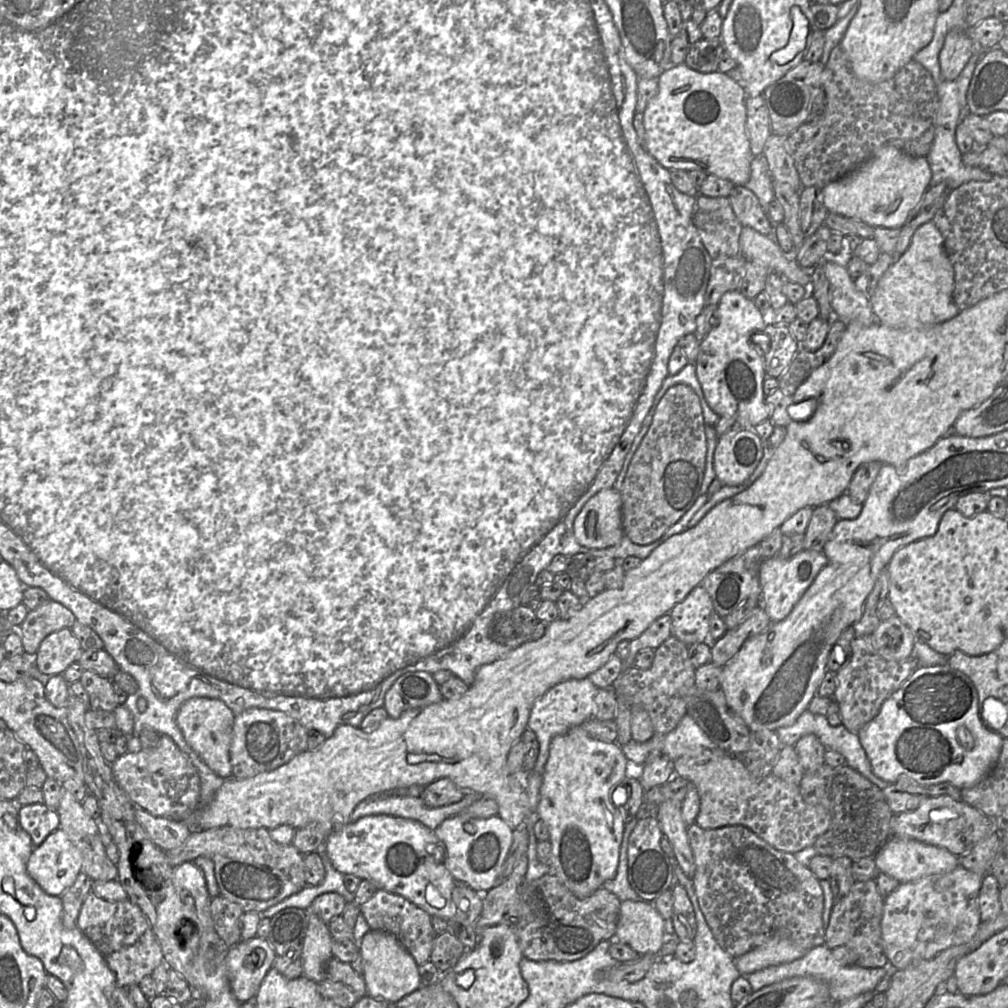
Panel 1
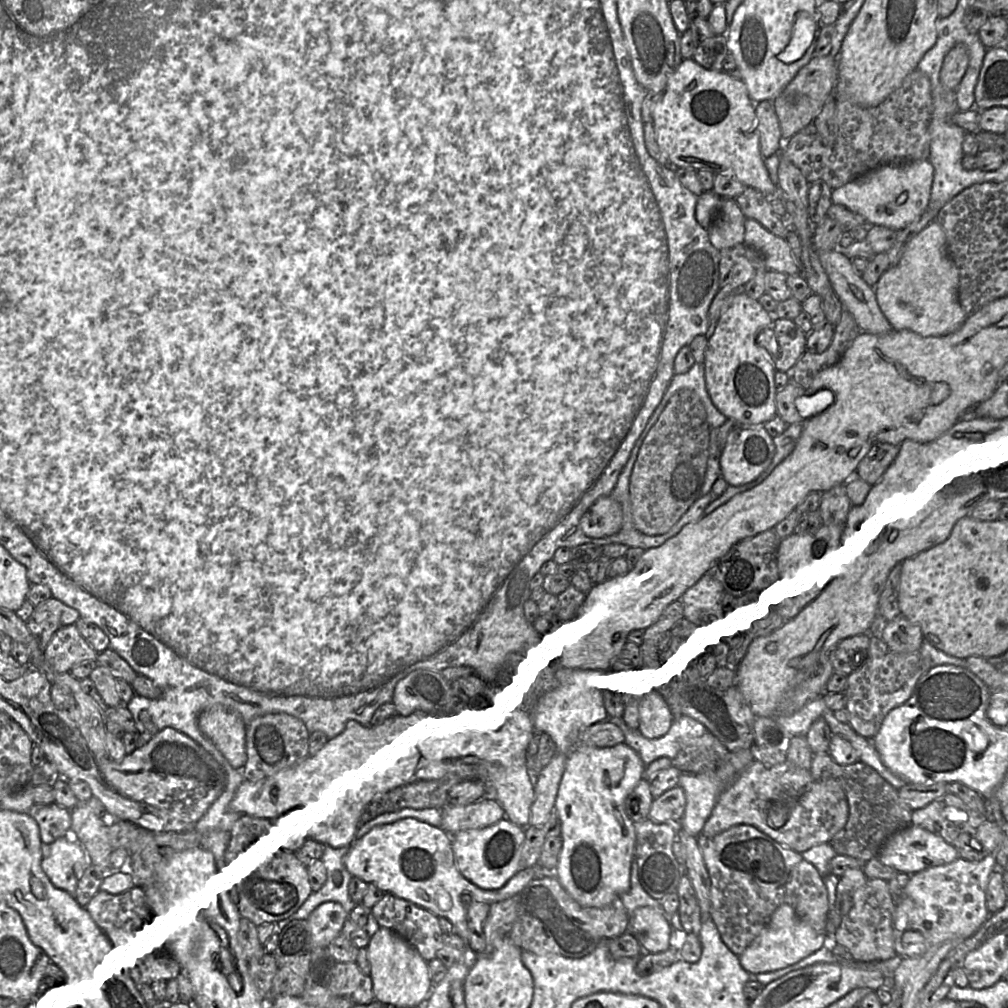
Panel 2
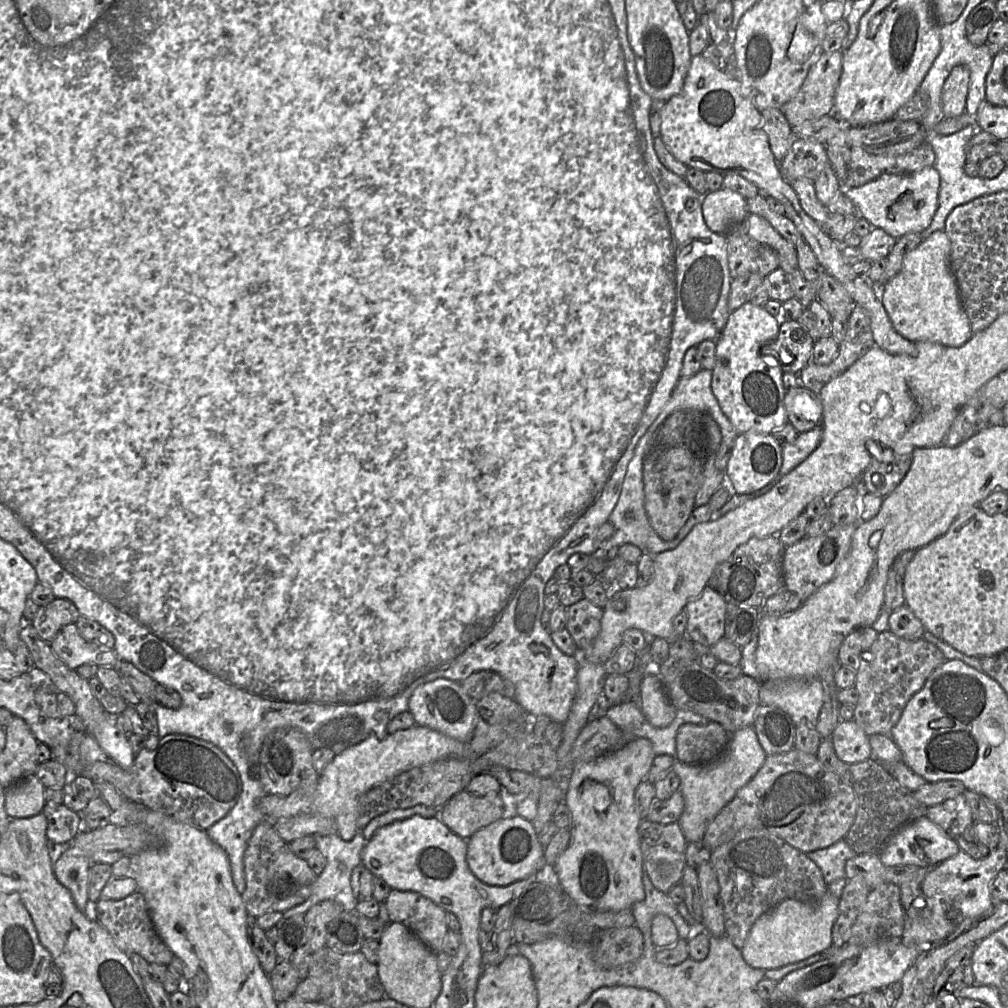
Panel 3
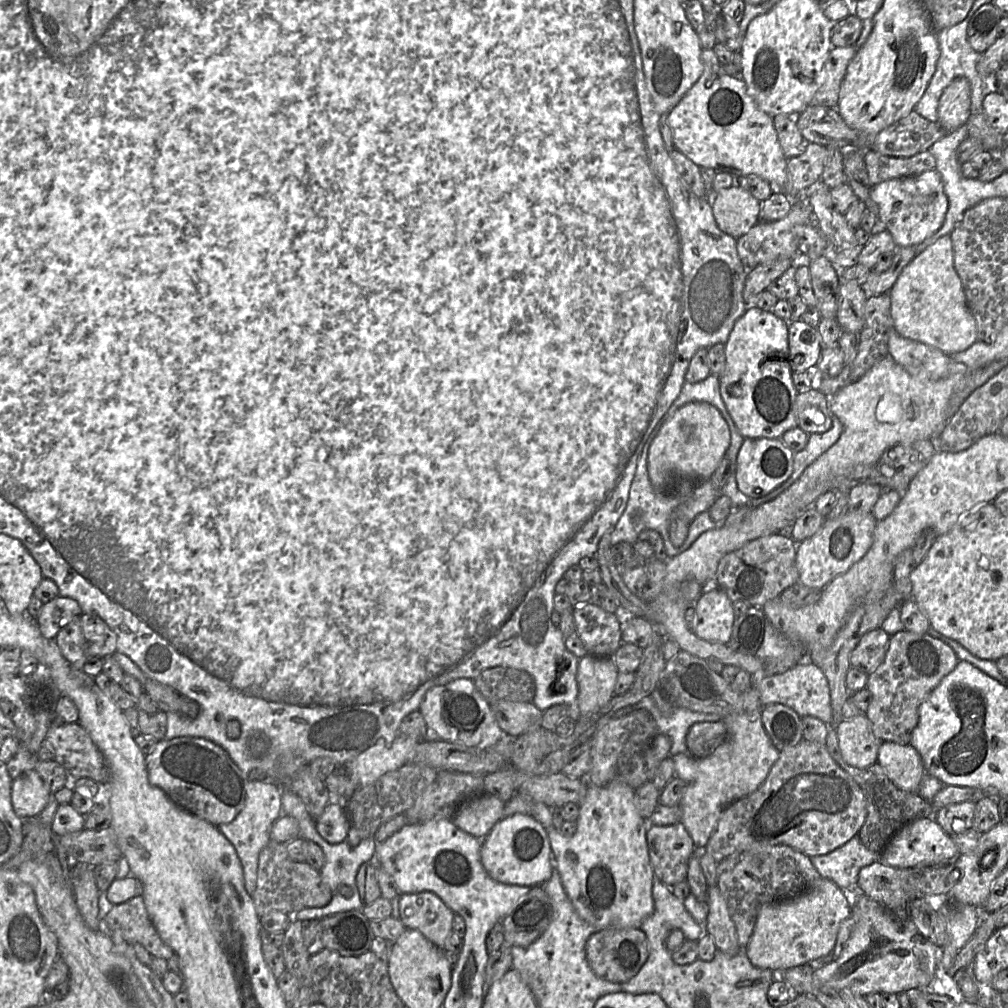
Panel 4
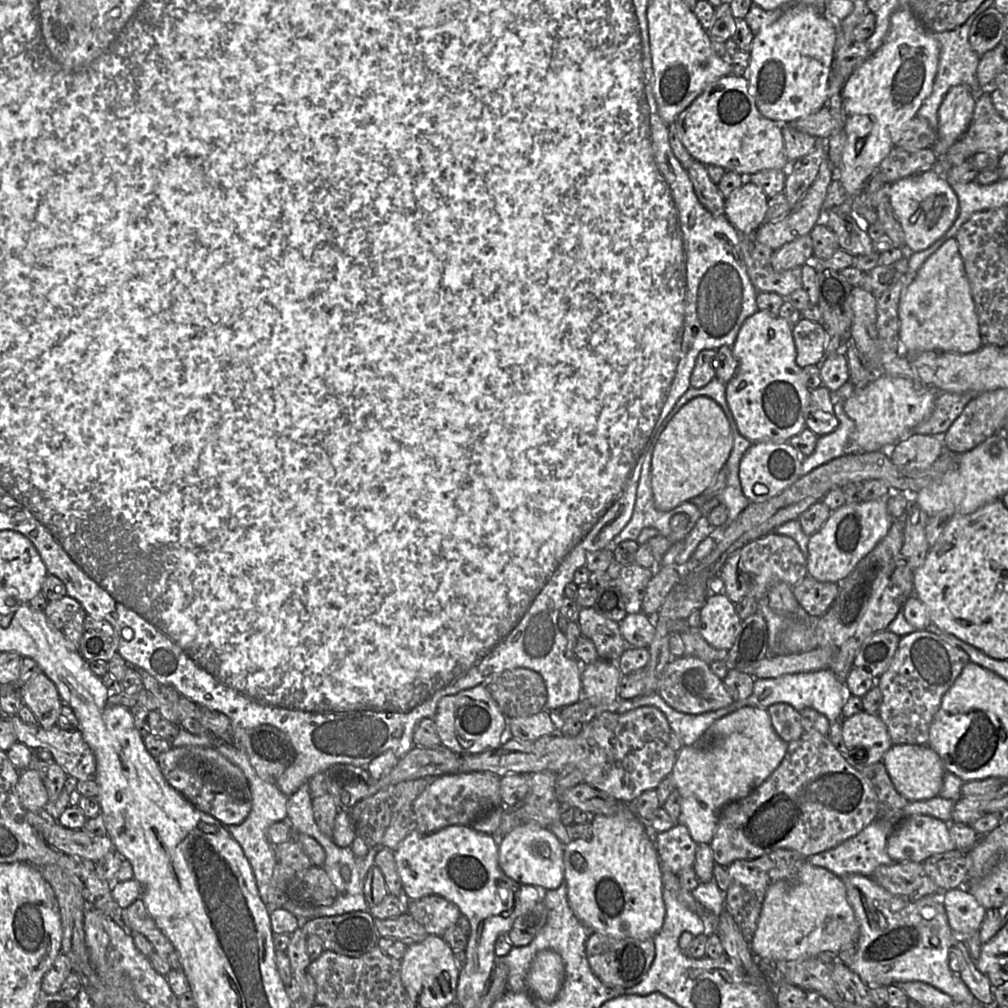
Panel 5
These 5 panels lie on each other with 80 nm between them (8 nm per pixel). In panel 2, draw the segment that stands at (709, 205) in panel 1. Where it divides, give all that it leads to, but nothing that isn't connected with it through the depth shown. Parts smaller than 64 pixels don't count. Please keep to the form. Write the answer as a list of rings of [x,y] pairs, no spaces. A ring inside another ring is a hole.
[[[722,198],[717,216],[707,229],[709,240],[719,251],[744,243],[746,217],[733,198]]]

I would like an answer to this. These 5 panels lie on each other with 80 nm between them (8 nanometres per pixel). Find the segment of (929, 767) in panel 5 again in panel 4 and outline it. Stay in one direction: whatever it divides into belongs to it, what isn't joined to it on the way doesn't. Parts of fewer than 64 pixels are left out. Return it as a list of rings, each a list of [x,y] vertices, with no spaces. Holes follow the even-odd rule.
[[[883,741],[878,751],[877,762],[898,788],[917,793],[926,773],[922,759],[912,745]]]

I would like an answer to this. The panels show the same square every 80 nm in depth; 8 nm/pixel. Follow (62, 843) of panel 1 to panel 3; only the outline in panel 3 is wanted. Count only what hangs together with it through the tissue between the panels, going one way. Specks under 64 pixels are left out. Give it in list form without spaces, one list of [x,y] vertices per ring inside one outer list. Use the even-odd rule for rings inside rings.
[[[65,849],[53,864],[53,872],[60,884],[71,892],[77,908],[95,920],[95,903],[89,901],[88,896],[90,866],[86,857]]]

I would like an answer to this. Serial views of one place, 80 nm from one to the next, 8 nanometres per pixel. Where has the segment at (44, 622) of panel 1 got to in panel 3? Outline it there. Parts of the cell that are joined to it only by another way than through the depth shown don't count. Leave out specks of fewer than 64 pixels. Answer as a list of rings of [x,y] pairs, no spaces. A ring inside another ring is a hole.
[[[56,597],[52,602],[39,606],[31,625],[45,642],[50,643],[62,627],[76,624],[79,616],[71,601]]]

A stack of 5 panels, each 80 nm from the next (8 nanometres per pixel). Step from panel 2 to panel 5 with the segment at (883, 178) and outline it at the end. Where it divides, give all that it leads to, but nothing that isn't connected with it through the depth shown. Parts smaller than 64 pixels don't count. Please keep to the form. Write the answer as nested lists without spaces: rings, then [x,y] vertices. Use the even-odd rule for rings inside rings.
[[[937,169],[895,181],[887,186],[887,194],[903,228],[907,253],[923,251],[930,247],[947,232],[958,217],[958,197]]]

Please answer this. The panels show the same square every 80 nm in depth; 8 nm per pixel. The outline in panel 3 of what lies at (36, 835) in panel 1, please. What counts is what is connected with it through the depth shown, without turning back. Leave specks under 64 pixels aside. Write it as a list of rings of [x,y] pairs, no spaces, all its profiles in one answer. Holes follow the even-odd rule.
[[[47,803],[42,812],[47,818],[46,837],[51,844],[67,844],[82,831],[82,817],[63,804]]]

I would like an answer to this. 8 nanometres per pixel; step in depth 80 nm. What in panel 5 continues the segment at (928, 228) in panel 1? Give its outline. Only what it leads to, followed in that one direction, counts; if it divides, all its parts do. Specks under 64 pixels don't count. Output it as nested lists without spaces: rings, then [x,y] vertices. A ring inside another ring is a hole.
[[[950,238],[943,243],[906,285],[898,314],[902,353],[906,355],[924,351],[966,354],[983,346],[970,284],[956,239]]]

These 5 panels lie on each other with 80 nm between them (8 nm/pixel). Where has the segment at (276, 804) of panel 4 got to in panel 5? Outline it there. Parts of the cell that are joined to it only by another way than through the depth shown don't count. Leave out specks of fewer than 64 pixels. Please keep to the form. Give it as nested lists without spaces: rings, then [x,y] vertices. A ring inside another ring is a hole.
[[[251,767],[249,775],[243,770],[252,797],[252,807],[247,818],[240,824],[226,826],[232,837],[240,844],[245,856],[247,857],[258,887],[261,899],[268,905],[267,890],[273,874],[273,869],[276,862],[274,854],[274,846],[270,843],[267,837],[267,829],[269,826],[277,821],[287,820],[287,797],[280,791],[280,789],[270,782],[263,780]]]

